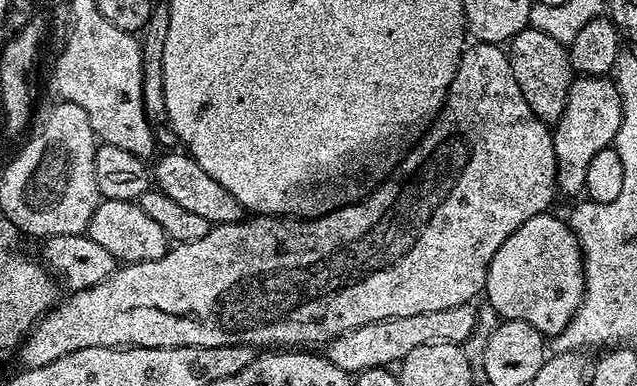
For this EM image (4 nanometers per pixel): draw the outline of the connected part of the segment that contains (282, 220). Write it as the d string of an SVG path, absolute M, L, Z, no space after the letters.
M480 41L464 48L462 57L459 58L459 66L453 75L453 83L449 87L447 97L443 101L443 108L439 110L439 116L431 122L426 133L419 138L414 149L399 162L397 172L378 182L368 192L367 196L361 201L355 201L351 205L346 205L343 209L334 209L332 213L325 213L322 217L312 217L310 219L292 219L289 217L281 217L278 215L255 215L250 219L234 221L231 225L216 225L209 231L209 235L204 235L201 239L196 239L194 243L179 243L174 247L168 248L165 255L161 255L161 259L153 259L152 261L133 261L123 263L116 268L116 271L109 279L105 279L101 283L97 283L88 289L77 289L70 294L71 298L60 300L54 309L48 311L45 316L39 318L39 322L35 324L35 328L27 334L21 348L18 350L20 366L23 369L36 369L37 367L45 367L49 363L53 363L57 359L61 359L61 355L69 355L78 349L85 347L130 347L132 345L140 345L141 347L177 347L178 345L192 345L193 347L221 347L222 345L249 345L252 347L260 347L259 345L267 345L263 347L323 347L327 342L335 337L339 337L342 333L353 331L357 327L369 324L370 321L380 321L381 319L389 319L390 317L404 317L405 315L421 315L424 311L445 311L448 307L457 307L458 305L466 305L474 302L475 296L482 294L487 288L487 272L489 271L489 263L493 259L493 255L497 251L497 247L501 247L501 243L505 243L505 239L509 239L509 235L513 235L513 231L517 231L517 227L521 227L521 223L525 223L529 219L533 219L533 215L541 215L548 212L552 208L555 197L557 198L557 155L555 154L555 138L552 130L549 128L548 122L537 119L537 115L533 115L533 111L529 107L529 103L525 103L525 95L521 95L521 87L517 87L517 79L511 73L511 58L498 45L491 45L488 41Z

